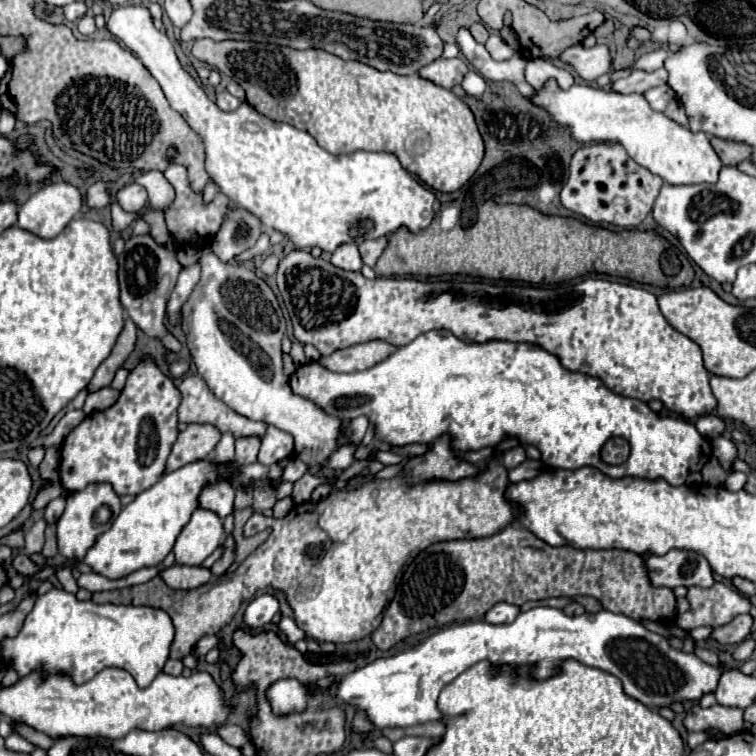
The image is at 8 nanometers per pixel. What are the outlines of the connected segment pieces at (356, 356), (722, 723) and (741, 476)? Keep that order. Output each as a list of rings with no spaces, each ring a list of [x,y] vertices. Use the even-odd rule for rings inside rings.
[[[371,340],[345,350],[337,350],[331,356],[321,358],[319,362],[333,372],[361,372],[383,362],[387,356],[391,356],[391,352],[395,352],[393,344],[387,344],[383,340]]]
[[[693,704],[683,718],[683,726],[689,732],[705,732],[707,728],[719,728],[723,734],[733,736],[743,730],[743,710],[725,708],[721,704],[709,708],[701,708],[699,704]]]
[[[733,472],[728,475],[724,487],[732,492],[743,489],[747,482],[748,475],[743,472]]]

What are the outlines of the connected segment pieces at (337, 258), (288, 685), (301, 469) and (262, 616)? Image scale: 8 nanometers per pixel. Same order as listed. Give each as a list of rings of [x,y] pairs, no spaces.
[[[341,244],[331,256],[331,264],[343,270],[361,270],[363,262],[357,250],[357,244]]]
[[[293,678],[275,682],[275,684],[269,688],[269,692],[267,692],[269,702],[271,702],[271,706],[273,706],[273,712],[275,712],[275,714],[289,714],[289,712],[299,712],[299,710],[303,710],[303,708],[307,706],[309,688],[315,688],[315,686],[319,686],[319,688],[329,688],[331,680],[333,680],[333,678],[325,678],[325,680],[321,680],[321,682],[317,682],[317,684],[309,684],[309,686],[293,680]]]
[[[291,458],[289,464],[285,466],[283,474],[281,474],[281,482],[295,482],[295,480],[299,480],[305,472],[307,472],[307,466],[305,466],[301,460]]]
[[[273,594],[257,596],[245,610],[245,626],[251,630],[259,630],[271,622],[271,618],[279,612],[279,600]]]

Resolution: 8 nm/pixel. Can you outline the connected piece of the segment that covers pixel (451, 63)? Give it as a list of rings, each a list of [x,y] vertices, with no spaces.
[[[439,58],[439,60],[435,60],[429,66],[419,70],[419,74],[423,78],[427,78],[443,88],[453,88],[453,86],[461,84],[467,72],[469,72],[469,68],[461,58],[451,58],[451,60]]]

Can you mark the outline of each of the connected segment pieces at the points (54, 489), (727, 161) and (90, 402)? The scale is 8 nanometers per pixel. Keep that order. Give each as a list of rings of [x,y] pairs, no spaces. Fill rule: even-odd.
[[[43,482],[41,490],[37,492],[35,500],[33,500],[33,510],[43,510],[53,498],[59,498],[63,494],[63,486],[55,484],[55,482]]]
[[[711,136],[711,146],[717,152],[717,156],[721,158],[721,162],[725,166],[735,166],[741,160],[747,160],[751,156],[751,146],[749,144],[741,144],[741,142],[731,142],[731,140],[719,140],[717,136]]]
[[[99,388],[95,392],[89,392],[87,400],[83,404],[83,412],[91,414],[91,412],[105,410],[105,408],[109,408],[117,400],[117,396],[119,396],[119,392],[113,390],[113,388]]]

